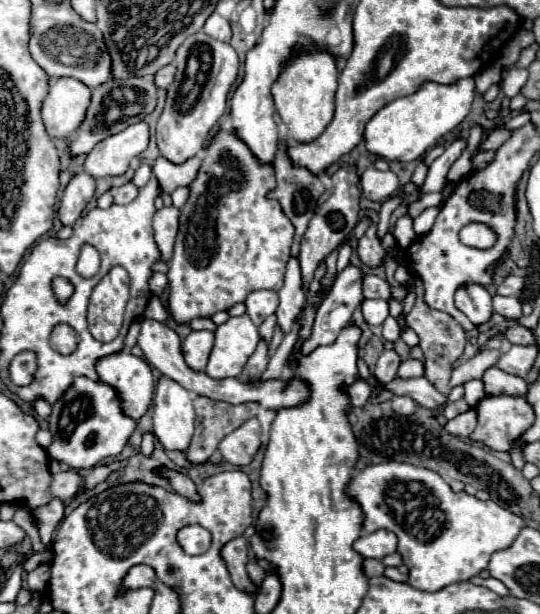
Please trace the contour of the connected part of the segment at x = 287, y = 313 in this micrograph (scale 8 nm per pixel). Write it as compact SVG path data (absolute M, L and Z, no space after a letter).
M291 258L285 272L285 284L279 290L279 308L277 308L277 322L285 334L291 332L291 328L295 326L299 314L305 308L305 300L307 300L307 294L301 288L299 264L297 264L297 258Z

